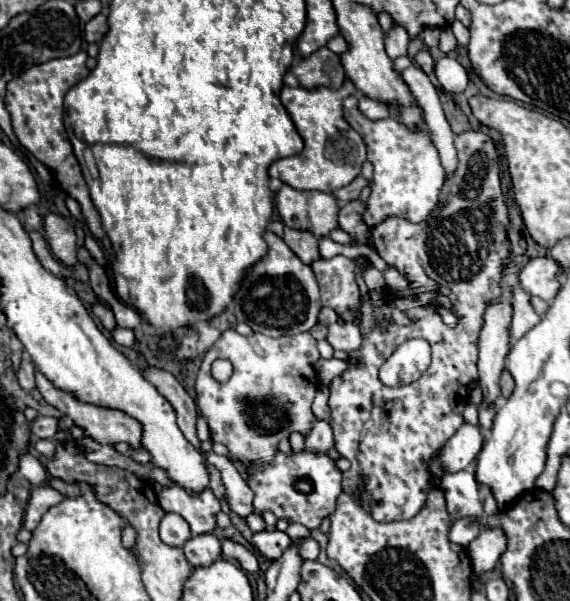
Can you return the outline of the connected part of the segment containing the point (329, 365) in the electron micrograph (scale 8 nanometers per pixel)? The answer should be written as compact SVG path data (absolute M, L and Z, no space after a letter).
M321 358L315 366L317 366L317 376L323 386L329 386L335 376L339 376L341 372L345 372L349 368L349 364L345 360L337 360L337 358L331 358L331 360Z

